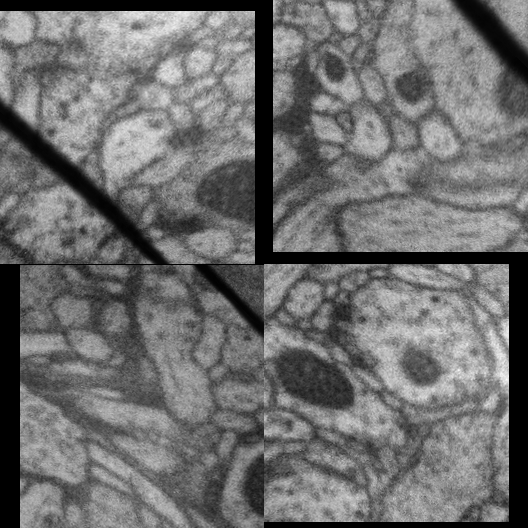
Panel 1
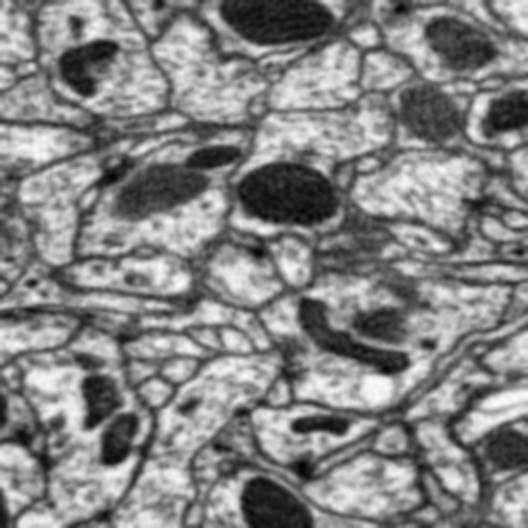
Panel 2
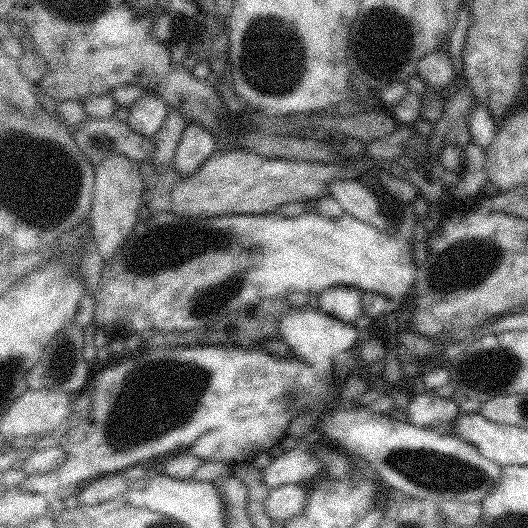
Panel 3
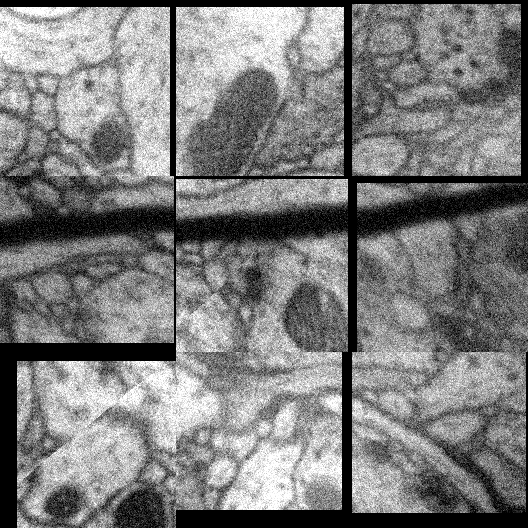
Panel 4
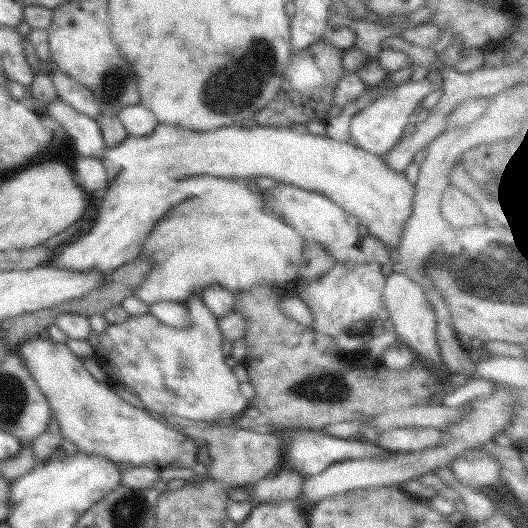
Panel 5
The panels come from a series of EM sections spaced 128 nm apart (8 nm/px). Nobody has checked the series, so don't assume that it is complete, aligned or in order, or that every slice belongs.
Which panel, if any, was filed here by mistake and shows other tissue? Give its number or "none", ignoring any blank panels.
2

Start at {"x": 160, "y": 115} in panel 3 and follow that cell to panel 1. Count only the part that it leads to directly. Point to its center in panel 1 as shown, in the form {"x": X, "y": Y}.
{"x": 133, "y": 143}

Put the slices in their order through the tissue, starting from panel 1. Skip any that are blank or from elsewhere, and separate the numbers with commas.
1, 5, 4, 3

